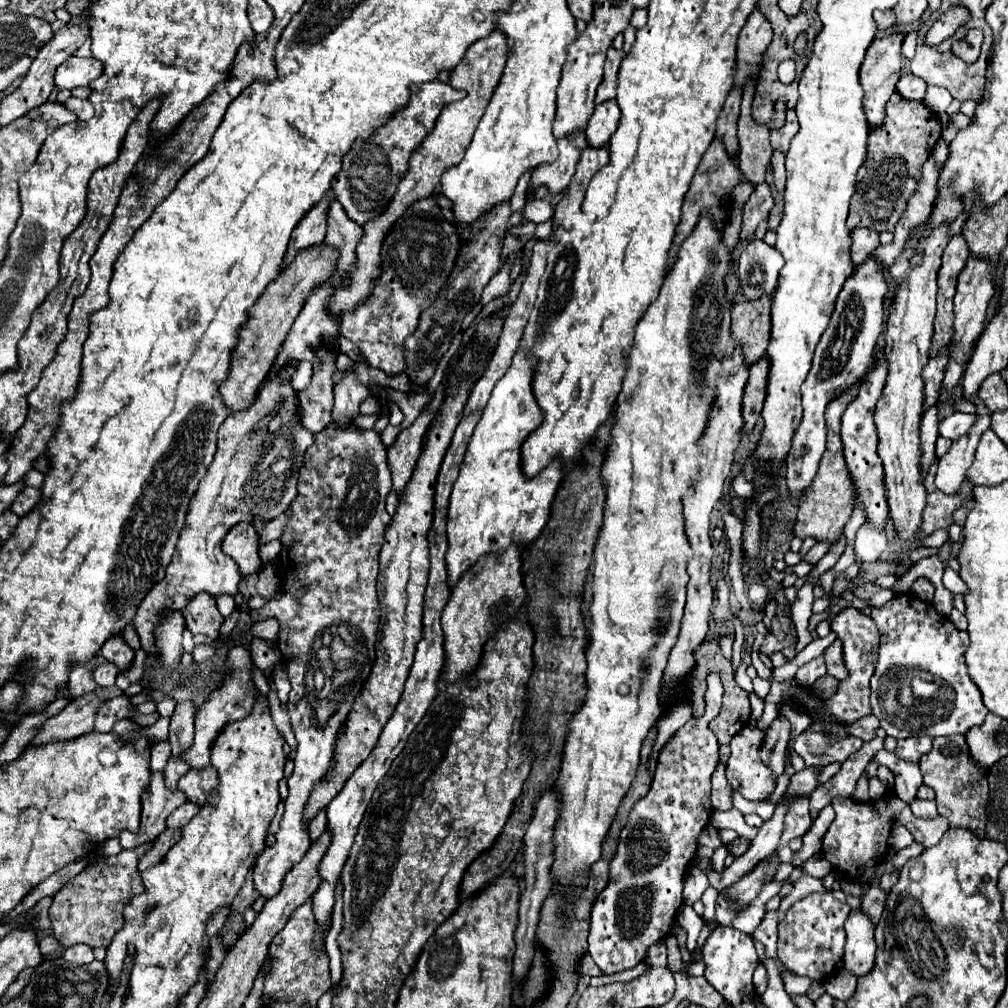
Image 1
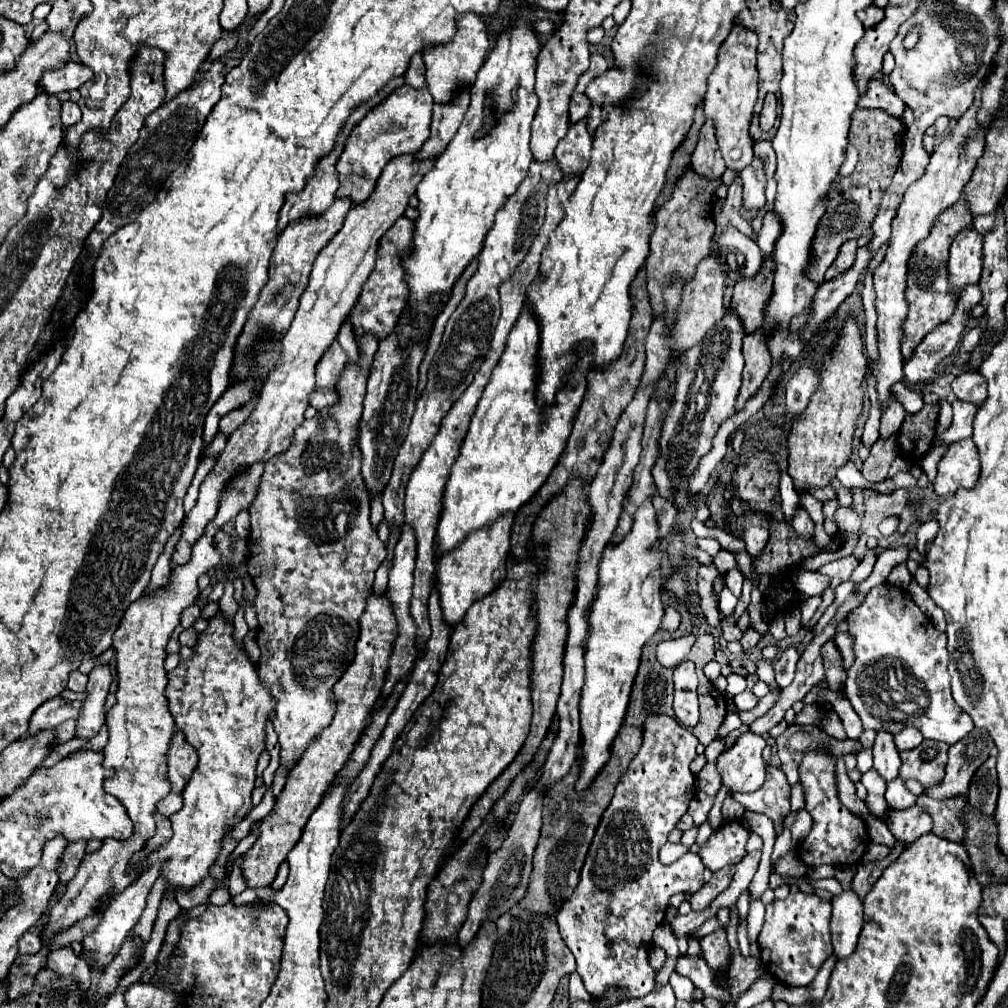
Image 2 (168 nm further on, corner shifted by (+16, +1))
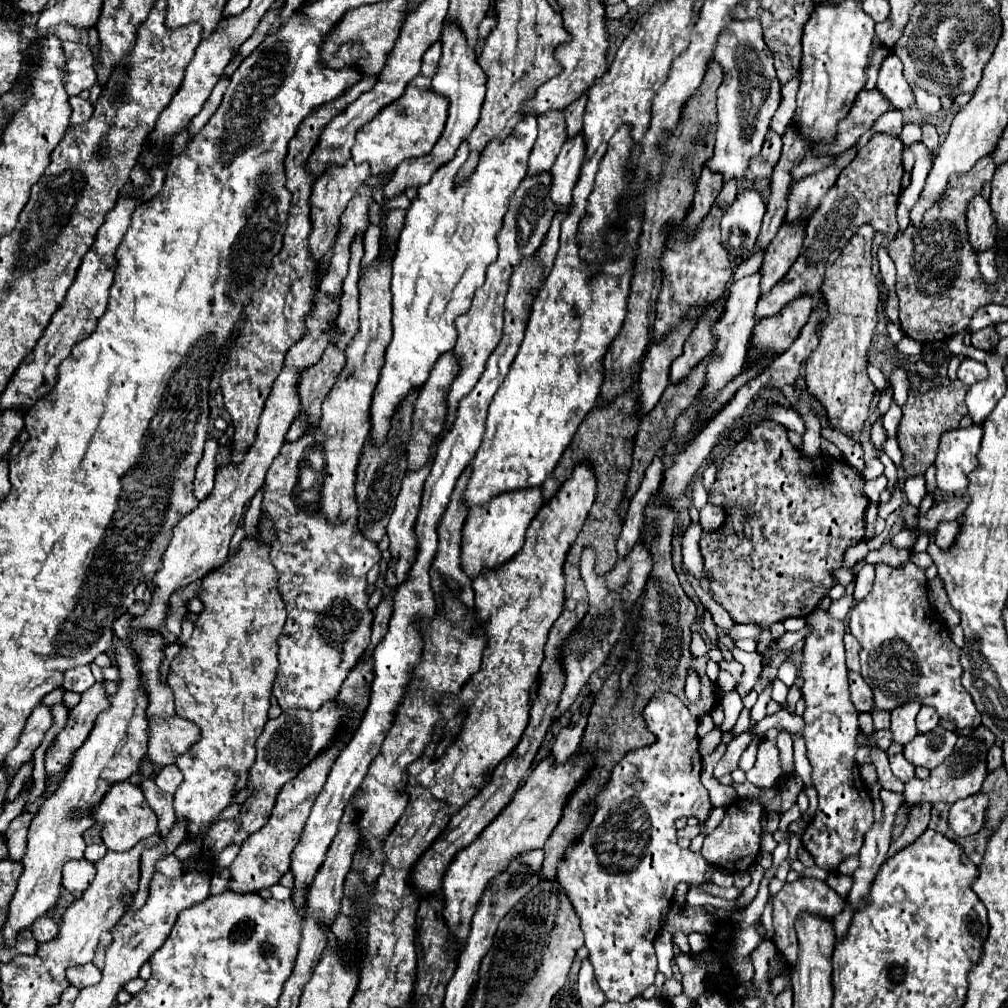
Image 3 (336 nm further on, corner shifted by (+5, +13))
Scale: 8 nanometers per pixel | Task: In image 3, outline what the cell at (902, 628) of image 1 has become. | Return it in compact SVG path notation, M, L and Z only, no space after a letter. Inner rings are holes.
M905 562L903 566L889 566L889 564L875 564L875 580L871 592L851 608L849 612L849 632L859 640L861 644L861 676L871 686L875 696L875 710L895 710L895 706L901 706L903 702L909 702L911 698L919 698L923 704L931 704L937 708L939 716L949 716L955 720L957 730L971 726L977 728L981 724L981 714L977 712L971 696L961 684L961 662L959 654L961 650L951 640L947 628L941 628L937 620L933 622L933 610L927 602L927 584L923 582L925 570Z

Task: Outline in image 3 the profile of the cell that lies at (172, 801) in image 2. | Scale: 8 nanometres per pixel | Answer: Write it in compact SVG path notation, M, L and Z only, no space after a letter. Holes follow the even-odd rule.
M165 766L165 768L161 768L159 774L155 776L155 784L157 784L161 790L169 792L169 794L175 794L177 786L181 784L181 780L183 780L183 774L181 774L181 770L179 770L177 766Z

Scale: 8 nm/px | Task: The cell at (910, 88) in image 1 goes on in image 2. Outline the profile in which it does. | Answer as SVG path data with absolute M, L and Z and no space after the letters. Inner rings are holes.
M872 78L872 82L868 84L868 92L858 100L858 106L882 108L888 114L894 114L896 118L900 118L904 108L906 108L906 104L894 92L894 88L888 86L884 80L878 80L878 78Z

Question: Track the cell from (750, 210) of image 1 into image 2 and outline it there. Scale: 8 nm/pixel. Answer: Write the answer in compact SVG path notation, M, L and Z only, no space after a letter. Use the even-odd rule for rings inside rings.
M754 158L752 166L748 166L740 172L740 178L744 184L744 208L746 210L760 210L766 204L766 198L764 198L766 178L764 178L762 160Z

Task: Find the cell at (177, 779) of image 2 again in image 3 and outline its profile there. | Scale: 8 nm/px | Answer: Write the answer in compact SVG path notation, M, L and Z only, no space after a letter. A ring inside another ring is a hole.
M179 716L149 720L149 760L159 766L175 764L175 758L187 752L199 740L199 728Z

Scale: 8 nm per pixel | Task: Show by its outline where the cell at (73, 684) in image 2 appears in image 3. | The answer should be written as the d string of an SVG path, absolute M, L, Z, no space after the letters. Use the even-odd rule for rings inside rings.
M77 666L77 668L71 668L71 670L63 672L63 690L81 694L87 688L91 688L93 684L95 684L95 680L93 680L93 674L91 674L89 666Z

